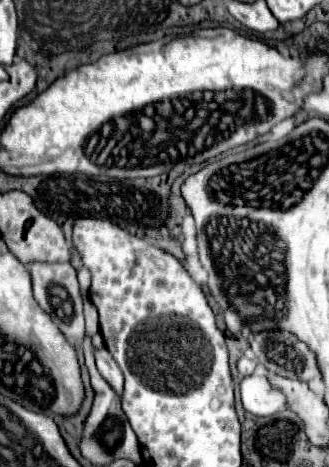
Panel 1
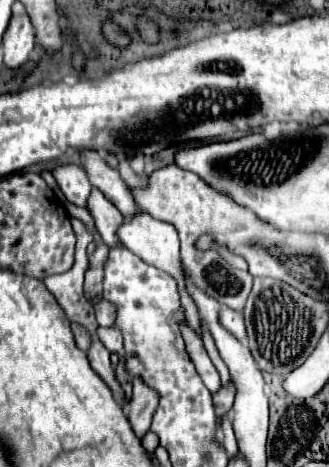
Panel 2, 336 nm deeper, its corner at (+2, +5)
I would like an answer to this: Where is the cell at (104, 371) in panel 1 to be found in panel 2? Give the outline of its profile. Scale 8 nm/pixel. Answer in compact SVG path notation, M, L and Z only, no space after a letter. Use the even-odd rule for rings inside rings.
M99 301L95 305L95 315L97 315L97 323L101 327L111 327L113 325L113 305L111 303Z

